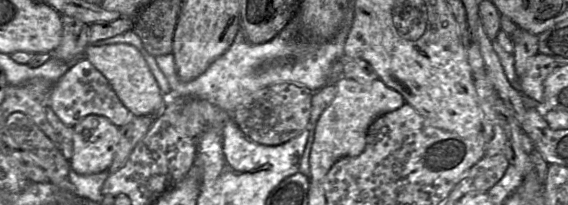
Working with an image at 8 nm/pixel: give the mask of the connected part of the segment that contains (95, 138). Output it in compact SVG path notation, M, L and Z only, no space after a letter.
M88 115L73 126L71 171L90 175L111 165L120 140L119 127L100 115Z

